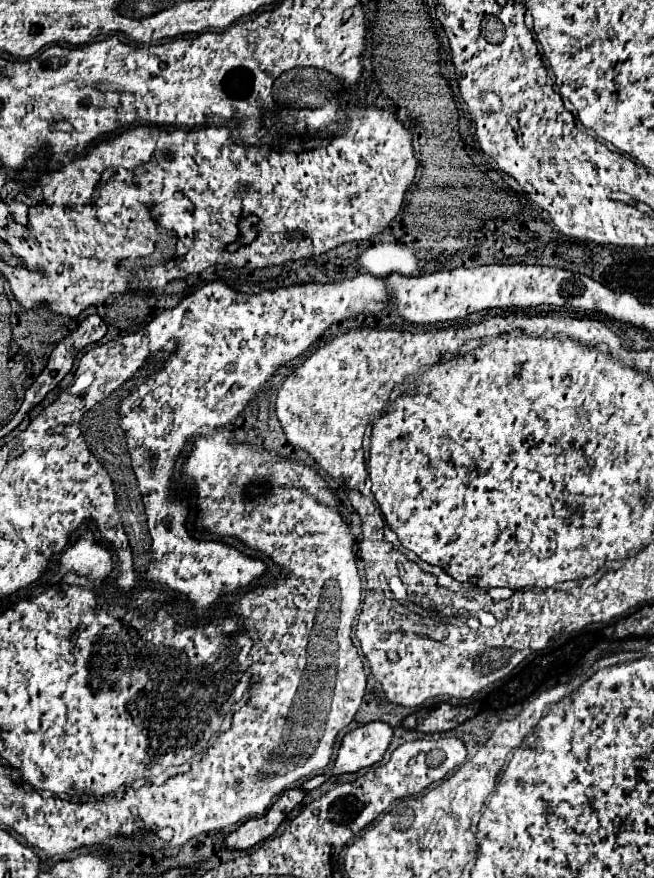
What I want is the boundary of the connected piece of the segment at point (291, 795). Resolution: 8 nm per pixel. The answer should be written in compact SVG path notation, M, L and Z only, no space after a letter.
M301 787L285 791L263 817L249 819L237 831L229 833L225 839L225 845L231 849L249 849L269 839L277 831L277 827L285 821L285 817L291 813L291 809L301 803L303 797L305 797L305 791Z

